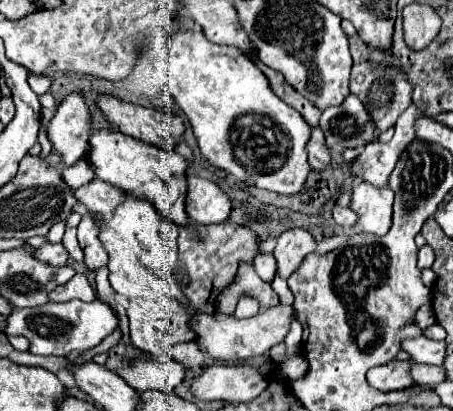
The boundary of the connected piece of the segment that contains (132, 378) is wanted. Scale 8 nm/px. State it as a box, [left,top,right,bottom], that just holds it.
[120,359,186,393]

